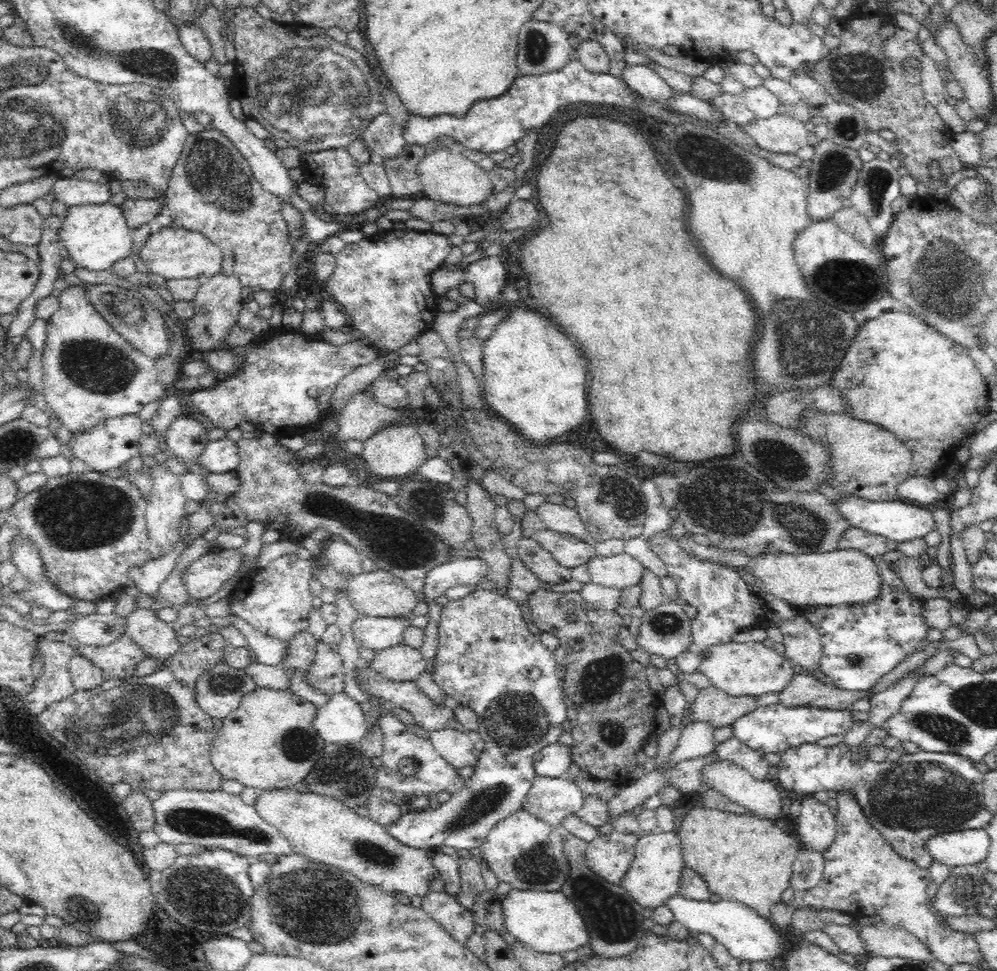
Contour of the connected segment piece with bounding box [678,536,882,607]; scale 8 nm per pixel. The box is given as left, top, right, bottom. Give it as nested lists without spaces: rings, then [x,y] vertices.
[[[691,537],[678,540],[680,547],[693,557],[725,564],[734,570],[744,570],[756,576],[758,584],[770,594],[782,598],[792,607],[840,606],[873,601],[880,594],[882,578],[871,556],[859,550],[831,550],[812,554],[764,553],[750,557],[744,551],[722,550],[714,545],[702,545]]]

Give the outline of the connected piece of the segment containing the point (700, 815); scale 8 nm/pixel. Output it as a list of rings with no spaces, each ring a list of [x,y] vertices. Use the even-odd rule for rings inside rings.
[[[696,804],[680,820],[676,820],[676,833],[680,837],[685,866],[695,870],[713,894],[723,900],[738,902],[768,919],[775,906],[781,906],[782,892],[790,887],[792,864],[797,855],[800,841],[791,836],[786,827],[756,815],[742,815],[702,807]]]

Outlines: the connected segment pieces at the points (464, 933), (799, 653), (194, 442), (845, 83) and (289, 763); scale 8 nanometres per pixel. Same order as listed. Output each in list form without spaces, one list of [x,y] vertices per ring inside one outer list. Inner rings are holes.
[[[430,889],[428,896],[424,895],[422,897],[421,908],[430,915],[430,918],[440,923],[440,926],[444,927],[454,939],[464,945],[466,945],[469,936],[474,933],[473,914],[471,910],[460,905],[453,896],[446,891],[439,892]]]
[[[796,616],[796,618],[794,618],[792,621],[783,621],[779,627],[779,630],[783,634],[783,644],[786,647],[786,652],[784,654],[785,658],[788,658],[794,666],[803,667],[802,673],[806,673],[807,676],[814,677],[814,675],[809,674],[814,673],[816,670],[820,670],[820,658],[822,658],[823,654],[821,637],[820,634],[818,634],[817,629],[811,625],[808,619],[802,618],[802,616]]]
[[[182,414],[165,432],[167,450],[173,452],[174,456],[183,462],[198,463],[200,454],[209,443],[207,432],[206,425]]]
[[[853,14],[842,21],[843,31],[839,38],[839,45],[834,47],[823,59],[813,63],[811,69],[802,68],[803,74],[810,79],[817,80],[830,94],[831,98],[838,102],[846,102],[862,111],[868,130],[877,133],[880,129],[888,129],[894,132],[896,142],[900,147],[899,154],[905,159],[904,165],[909,175],[917,181],[920,180],[928,186],[929,195],[935,200],[948,202],[948,194],[954,188],[946,184],[946,180],[955,172],[966,169],[956,152],[952,149],[952,135],[954,132],[945,126],[937,108],[928,102],[921,87],[922,68],[920,61],[908,59],[903,63],[890,61],[884,55],[882,42],[888,40],[894,33],[895,26],[889,16],[882,14],[864,14],[862,16]],[[939,162],[943,172],[940,181],[934,181],[928,175],[928,164]]]
[[[257,687],[254,692],[242,698],[236,710],[223,718],[223,725],[221,729],[217,729],[209,749],[211,764],[222,774],[224,780],[237,780],[245,787],[249,786],[257,791],[288,789],[304,781],[312,773],[320,752],[325,747],[324,739],[316,733],[314,727],[316,712],[317,708],[312,702],[306,702],[292,692]]]

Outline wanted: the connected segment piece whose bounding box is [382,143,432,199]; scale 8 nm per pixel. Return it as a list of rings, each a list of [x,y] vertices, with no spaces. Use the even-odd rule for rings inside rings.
[[[407,143],[398,156],[384,159],[382,166],[384,166],[390,182],[392,199],[402,199],[423,192],[417,172],[418,164],[426,154],[430,154],[431,150],[432,146]]]

